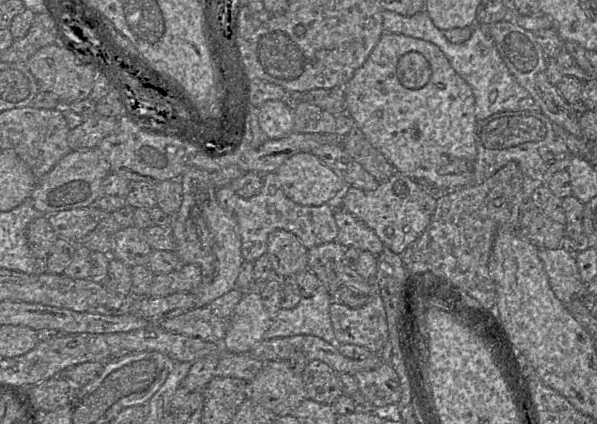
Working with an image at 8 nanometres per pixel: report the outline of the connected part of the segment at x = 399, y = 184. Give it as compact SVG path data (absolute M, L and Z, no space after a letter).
M395 171L373 191L346 186L341 207L372 229L386 249L401 255L427 228L436 203L437 200L426 193L416 180Z

